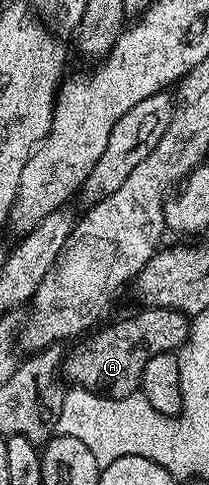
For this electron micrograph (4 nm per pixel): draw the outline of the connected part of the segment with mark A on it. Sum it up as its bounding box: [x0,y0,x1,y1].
[61,307,191,399]

